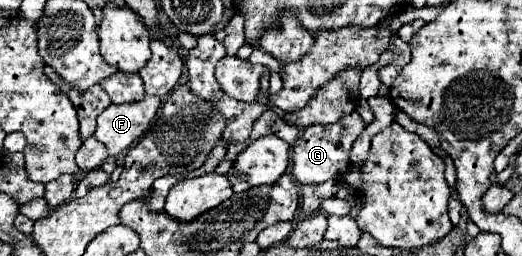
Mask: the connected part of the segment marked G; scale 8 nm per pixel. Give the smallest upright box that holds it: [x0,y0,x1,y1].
[292,110,366,186]

